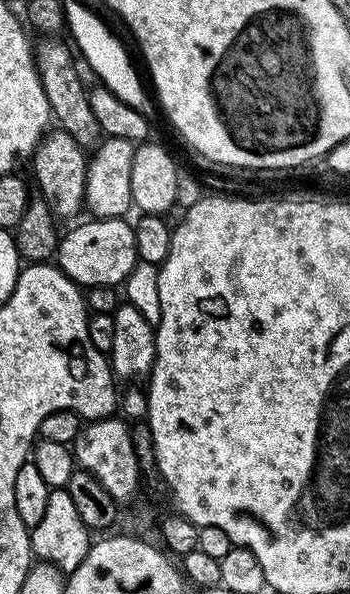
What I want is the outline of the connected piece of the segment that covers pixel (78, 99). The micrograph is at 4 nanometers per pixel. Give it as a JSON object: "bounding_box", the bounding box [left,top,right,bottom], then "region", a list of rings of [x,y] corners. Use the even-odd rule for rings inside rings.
{"bounding_box":[34,38,104,150],"region":[[[43,38],[34,45],[35,68],[41,78],[41,86],[45,90],[45,98],[51,107],[54,123],[62,132],[69,134],[73,142],[77,142],[84,150],[94,150],[104,139],[101,126],[97,126],[97,118],[93,118],[93,110],[89,106],[87,88],[79,77],[79,68],[75,65],[76,53],[70,43],[62,44],[59,38]]]}

